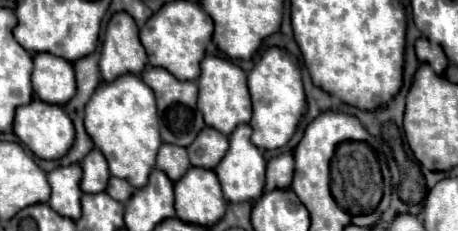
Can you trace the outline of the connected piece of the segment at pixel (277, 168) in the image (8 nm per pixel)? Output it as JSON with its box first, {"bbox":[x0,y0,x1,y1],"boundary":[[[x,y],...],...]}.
{"bbox":[266,153,294,191],"boundary":[[[292,153],[276,155],[268,161],[268,177],[266,177],[266,191],[272,189],[288,189],[294,175],[294,157]]]}

